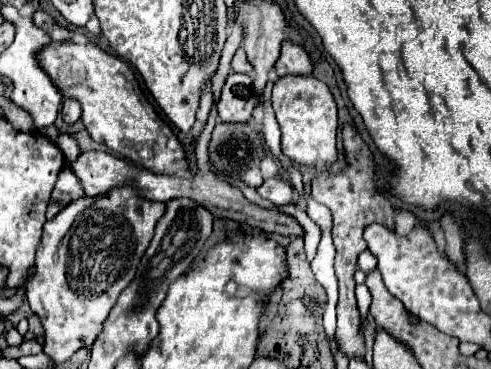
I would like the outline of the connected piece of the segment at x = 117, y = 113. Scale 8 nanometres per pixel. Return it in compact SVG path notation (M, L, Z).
M53 42L43 48L41 64L65 98L77 98L81 102L83 124L95 142L105 144L129 162L155 174L191 174L185 146L149 104L137 76L125 60L103 52L95 44Z

